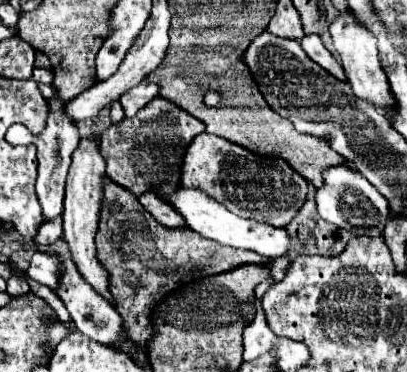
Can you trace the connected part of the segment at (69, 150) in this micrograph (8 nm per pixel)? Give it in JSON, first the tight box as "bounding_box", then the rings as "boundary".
{"bounding_box":[31,84,79,220],"boundary":[[[43,84],[39,86],[43,98],[47,100],[49,112],[55,112],[59,116],[47,116],[47,124],[43,128],[41,134],[33,136],[31,142],[37,146],[37,196],[39,196],[39,204],[43,208],[43,216],[47,220],[53,220],[55,216],[59,216],[63,212],[63,184],[67,180],[67,170],[71,166],[71,154],[75,152],[77,144],[79,144],[79,130],[75,126],[73,120],[67,120],[67,116],[63,116],[63,100],[59,98],[59,94],[55,92],[55,88],[51,84]]]}

